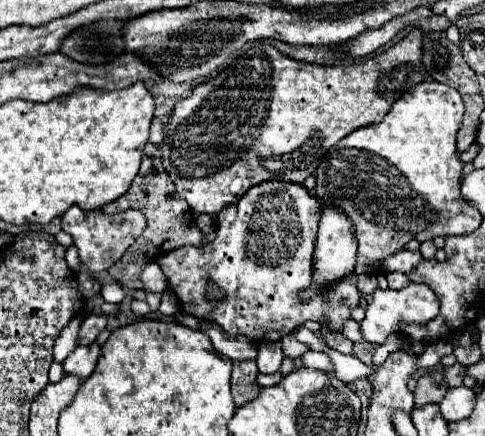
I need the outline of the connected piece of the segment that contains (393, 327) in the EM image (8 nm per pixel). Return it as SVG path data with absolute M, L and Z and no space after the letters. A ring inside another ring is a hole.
M411 283L405 289L377 289L373 293L373 301L369 303L367 311L365 311L365 319L361 321L361 331L365 335L365 341L369 343L383 343L389 335L403 335L403 325L425 325L429 323L435 315L439 313L439 299L435 297L435 293L421 285L421 283Z

